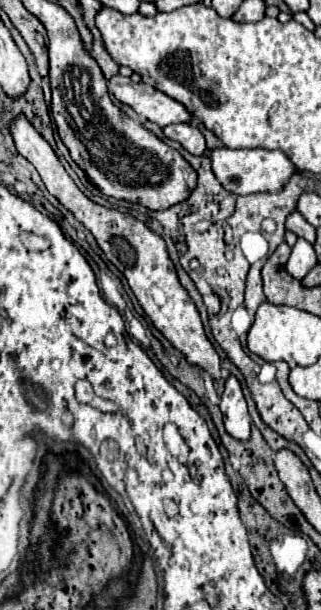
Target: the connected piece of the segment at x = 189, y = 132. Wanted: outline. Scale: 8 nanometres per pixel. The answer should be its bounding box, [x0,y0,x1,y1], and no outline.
[163,124,207,156]

